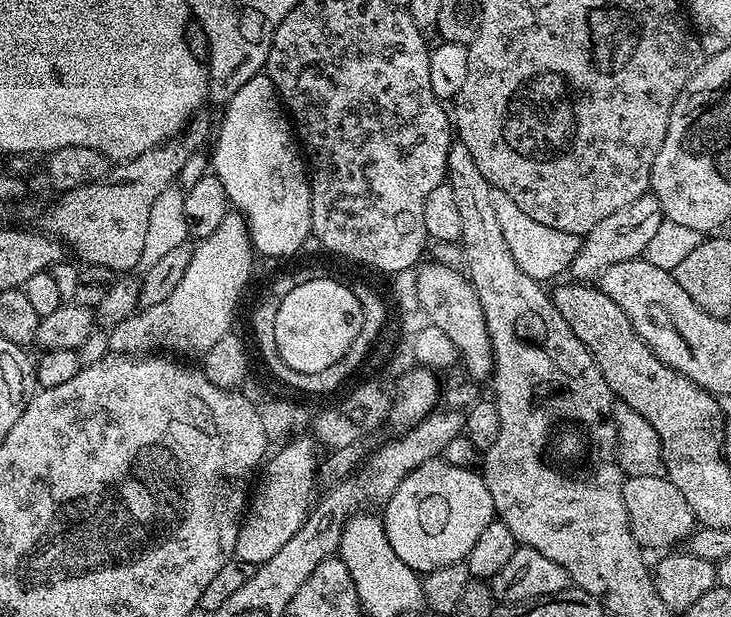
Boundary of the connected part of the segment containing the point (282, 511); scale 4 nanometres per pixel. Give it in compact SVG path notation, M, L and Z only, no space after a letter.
M311 435L308 436L290 441L277 452L275 449L263 465L260 485L257 488L255 485L254 495L250 500L250 512L256 516L248 514L243 517L232 551L235 559L253 566L264 564L274 558L274 554L278 554L278 550L282 550L282 546L286 546L286 542L294 538L294 534L298 534L314 500L312 491L317 491L318 488L317 468L321 462L321 457L316 456L317 441Z

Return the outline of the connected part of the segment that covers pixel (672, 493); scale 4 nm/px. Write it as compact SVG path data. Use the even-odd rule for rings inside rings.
M661 474L659 476L630 476L624 482L624 501L626 502L626 510L628 511L628 520L632 524L632 533L636 541L640 543L641 549L648 548L664 548L660 550L668 550L679 542L687 541L697 527L696 515L690 510L690 506L686 506L686 498L682 498L678 486L670 483L667 476Z

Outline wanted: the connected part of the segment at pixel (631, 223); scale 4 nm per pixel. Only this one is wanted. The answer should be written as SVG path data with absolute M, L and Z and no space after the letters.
M651 194L630 202L630 206L622 206L622 210L614 210L610 218L602 218L602 222L598 222L598 226L594 226L594 230L590 230L581 239L580 249L570 269L571 279L576 282L592 282L607 268L614 266L614 262L643 257L650 246L650 238L658 234L658 226L664 219L664 211L658 198Z

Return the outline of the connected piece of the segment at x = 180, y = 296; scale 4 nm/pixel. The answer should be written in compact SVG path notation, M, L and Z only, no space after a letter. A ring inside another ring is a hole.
M229 210L218 230L195 245L190 266L186 266L186 275L170 293L170 298L158 302L158 306L140 308L135 314L127 316L118 327L111 329L111 351L116 354L208 352L218 338L233 331L232 315L236 312L236 303L244 287L249 287L248 275L253 257L247 222L239 212Z

